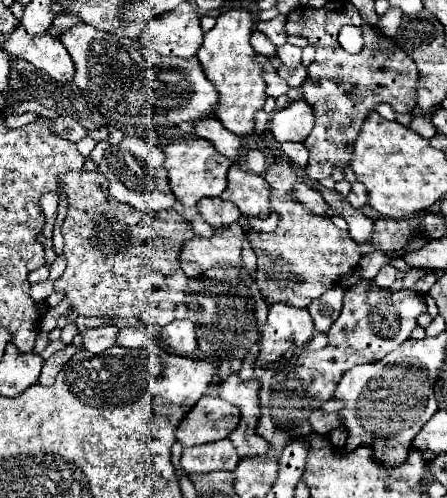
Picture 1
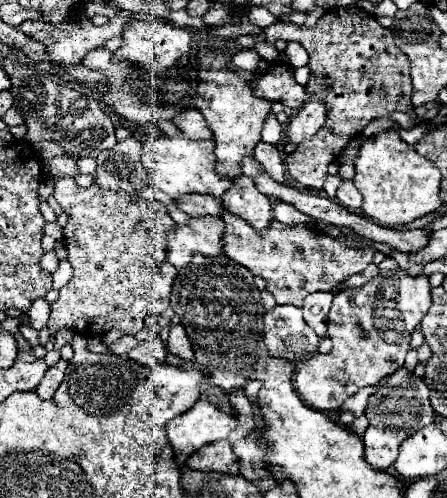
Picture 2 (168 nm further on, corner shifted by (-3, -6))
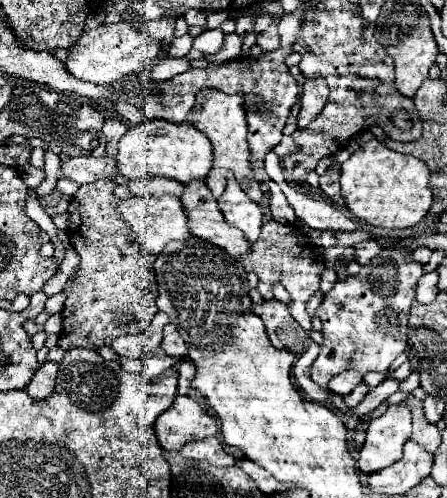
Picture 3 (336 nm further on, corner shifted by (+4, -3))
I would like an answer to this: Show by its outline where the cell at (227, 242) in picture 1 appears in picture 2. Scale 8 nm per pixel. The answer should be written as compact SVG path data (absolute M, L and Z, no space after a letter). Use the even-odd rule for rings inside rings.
M204 216L190 220L188 224L176 224L168 234L168 262L178 270L186 268L194 254L220 256L224 248L224 222L216 216Z

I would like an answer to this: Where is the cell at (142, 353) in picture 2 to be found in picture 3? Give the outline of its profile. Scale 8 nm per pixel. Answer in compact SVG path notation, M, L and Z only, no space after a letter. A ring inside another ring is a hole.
M157 349L147 361L143 361L143 375L147 377L147 379L153 379L153 377L157 377L157 375L161 375L163 371L167 371L169 367L173 367L175 363L179 363L181 359L179 357L169 357L169 355L165 355L161 349Z

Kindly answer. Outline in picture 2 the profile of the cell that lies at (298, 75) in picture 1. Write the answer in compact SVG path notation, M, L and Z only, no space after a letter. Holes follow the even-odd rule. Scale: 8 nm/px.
M276 64L256 82L252 82L254 94L268 98L270 102L282 102L290 108L300 108L310 100L306 88L294 80L294 70L288 64Z

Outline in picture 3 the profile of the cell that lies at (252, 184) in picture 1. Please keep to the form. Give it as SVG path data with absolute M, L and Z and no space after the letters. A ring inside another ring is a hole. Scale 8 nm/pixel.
M233 179L227 183L223 195L217 199L225 221L243 231L247 241L257 241L261 229L261 207L245 195L239 183Z

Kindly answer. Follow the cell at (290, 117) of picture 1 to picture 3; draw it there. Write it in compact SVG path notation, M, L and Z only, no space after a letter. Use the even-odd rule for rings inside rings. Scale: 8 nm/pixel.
M305 79L297 127L307 127L321 113L321 109L327 103L327 95L329 87L325 79Z

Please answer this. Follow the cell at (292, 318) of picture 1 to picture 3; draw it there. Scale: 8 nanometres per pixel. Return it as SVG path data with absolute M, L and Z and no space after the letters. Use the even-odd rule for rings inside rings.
M267 299L261 305L253 305L253 313L263 319L267 335L277 349L289 349L291 353L299 355L309 347L309 333L303 331L301 325L289 315L289 307L285 303Z

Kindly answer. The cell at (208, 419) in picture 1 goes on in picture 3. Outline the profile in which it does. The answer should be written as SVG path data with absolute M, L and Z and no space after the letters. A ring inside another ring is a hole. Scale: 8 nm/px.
M179 395L175 403L157 417L155 435L165 451L179 451L185 443L211 437L219 431L217 419L207 415L197 401Z

